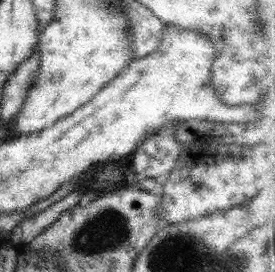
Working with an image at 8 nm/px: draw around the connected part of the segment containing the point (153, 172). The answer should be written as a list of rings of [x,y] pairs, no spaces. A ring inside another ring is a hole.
[[[149,135],[143,139],[133,152],[133,177],[134,179],[162,180],[169,175],[181,153],[181,143],[175,135],[159,137]]]

